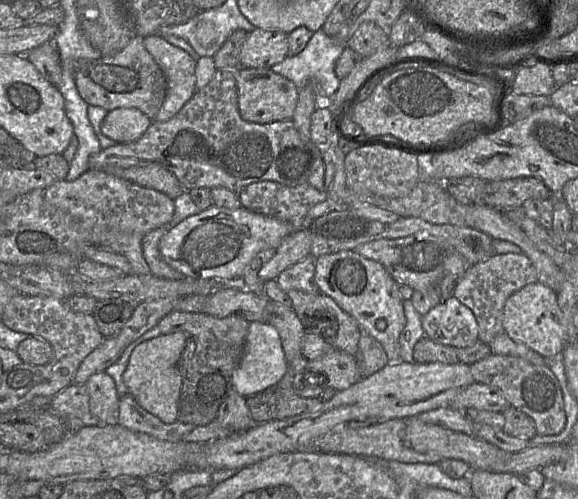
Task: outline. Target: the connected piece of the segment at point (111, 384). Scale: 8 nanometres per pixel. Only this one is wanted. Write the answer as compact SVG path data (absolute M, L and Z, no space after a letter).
M107 372L93 374L88 382L89 406L98 424L119 423L119 400L114 380Z

